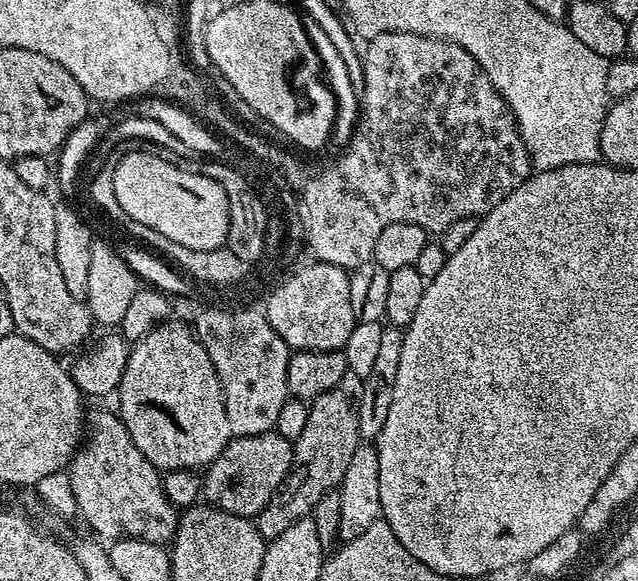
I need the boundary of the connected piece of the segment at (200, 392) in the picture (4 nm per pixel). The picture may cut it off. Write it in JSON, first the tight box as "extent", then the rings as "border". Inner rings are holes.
{"extent":[118,318,233,472],"border":[[[175,318],[157,324],[144,337],[131,345],[128,353],[128,365],[120,379],[118,397],[120,420],[130,430],[134,446],[150,458],[155,468],[173,472],[179,468],[204,470],[222,454],[222,450],[233,439],[230,430],[230,418],[226,418],[224,391],[220,385],[220,376],[210,362],[210,354],[197,340],[195,331]]]}

